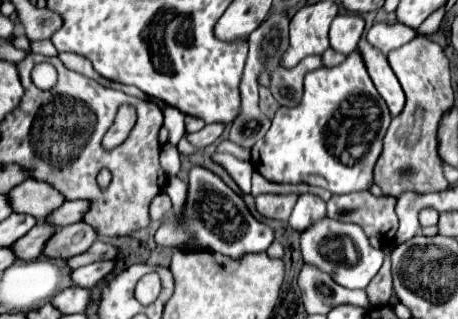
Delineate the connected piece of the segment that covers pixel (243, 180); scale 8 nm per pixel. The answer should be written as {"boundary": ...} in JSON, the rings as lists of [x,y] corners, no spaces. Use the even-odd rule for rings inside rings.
{"boundary":[[[215,152],[213,162],[217,162],[219,166],[223,166],[227,170],[227,174],[235,180],[235,184],[241,188],[243,194],[251,192],[251,174],[253,174],[253,164],[235,158],[233,154],[219,154]]]}

